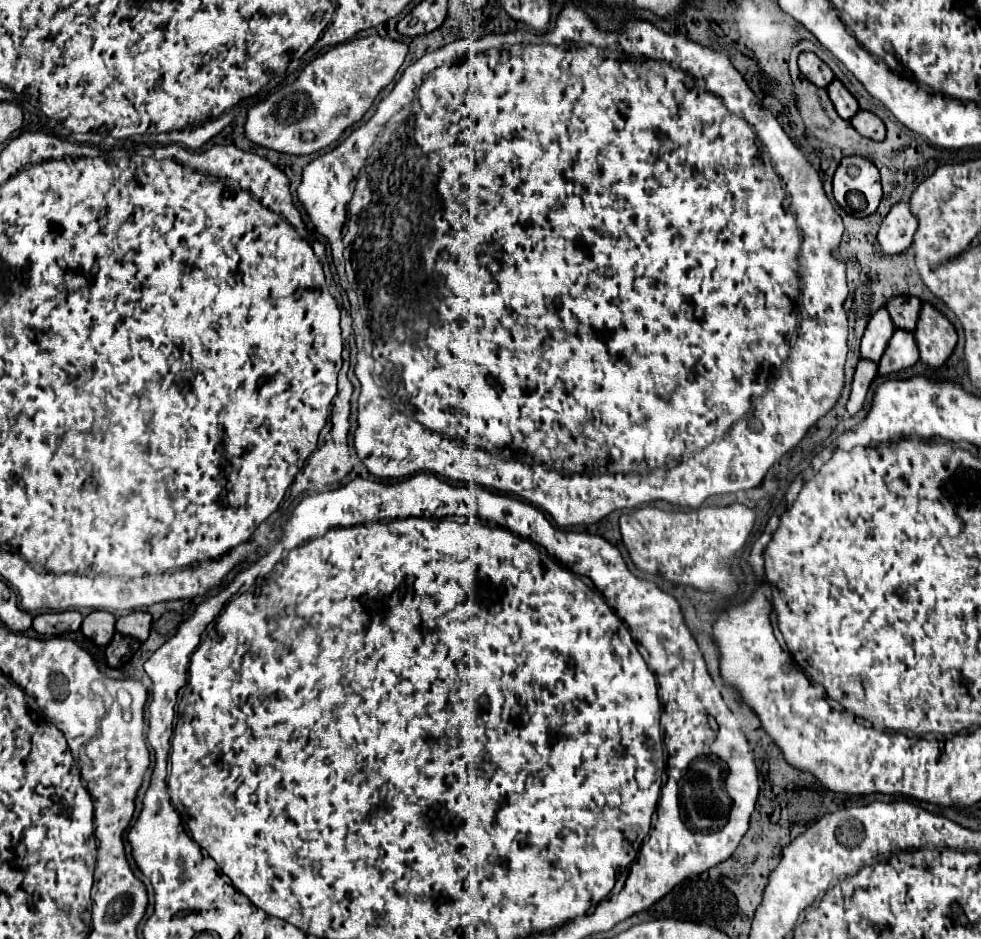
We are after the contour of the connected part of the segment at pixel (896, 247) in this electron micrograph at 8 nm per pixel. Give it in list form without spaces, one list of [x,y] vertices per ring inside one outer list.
[[[898,202],[890,208],[890,212],[884,216],[878,240],[882,244],[882,250],[886,254],[898,254],[906,250],[912,244],[914,232],[916,232],[918,220],[910,212],[910,204]]]

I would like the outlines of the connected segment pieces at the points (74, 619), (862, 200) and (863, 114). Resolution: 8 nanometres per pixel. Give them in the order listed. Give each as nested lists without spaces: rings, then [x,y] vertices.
[[[76,610],[68,612],[48,612],[34,618],[32,628],[44,636],[60,636],[66,632],[76,632],[82,624],[82,614]]]
[[[862,156],[842,158],[834,174],[834,198],[850,216],[862,218],[874,214],[882,200],[878,168]]]
[[[860,110],[858,114],[854,114],[850,118],[850,124],[866,138],[872,138],[872,140],[884,140],[886,136],[886,128],[884,128],[884,122],[872,114],[872,112],[866,112],[866,110]]]

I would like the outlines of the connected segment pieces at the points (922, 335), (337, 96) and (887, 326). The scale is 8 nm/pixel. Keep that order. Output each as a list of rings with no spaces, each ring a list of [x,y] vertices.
[[[922,302],[914,336],[920,348],[920,360],[932,368],[940,368],[948,360],[958,338],[952,322],[928,302]]]
[[[368,36],[368,38],[358,38],[358,40],[332,46],[326,54],[306,64],[306,68],[292,84],[278,88],[266,100],[254,104],[248,110],[248,116],[244,122],[244,136],[258,146],[284,152],[284,154],[294,154],[294,156],[314,154],[322,148],[328,148],[344,134],[348,126],[356,124],[370,110],[378,92],[396,78],[396,72],[402,66],[406,54],[408,54],[408,46],[404,42],[392,40],[386,36]]]
[[[886,308],[876,310],[876,314],[872,314],[872,318],[866,326],[866,332],[862,336],[862,358],[878,362],[888,346],[888,340],[894,334],[894,330],[896,328],[892,324],[888,310]]]

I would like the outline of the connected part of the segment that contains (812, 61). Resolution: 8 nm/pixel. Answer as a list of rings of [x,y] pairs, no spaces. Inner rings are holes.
[[[802,52],[798,56],[798,66],[800,66],[800,72],[816,86],[820,88],[826,88],[832,80],[834,80],[834,74],[832,70],[828,68],[828,64],[824,64],[814,52]]]

